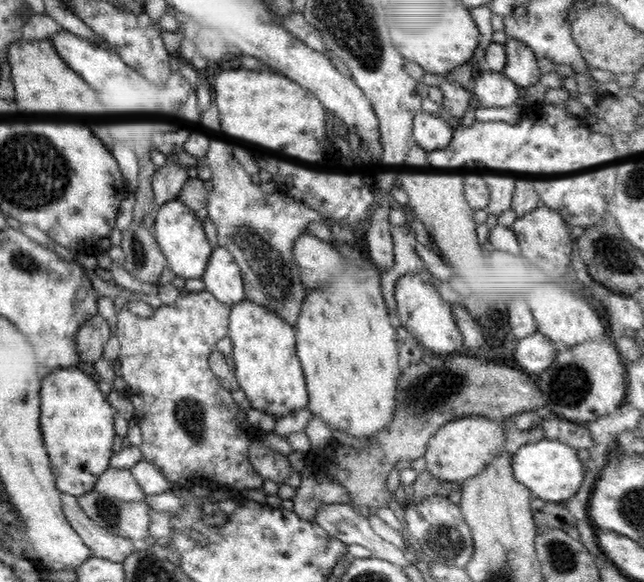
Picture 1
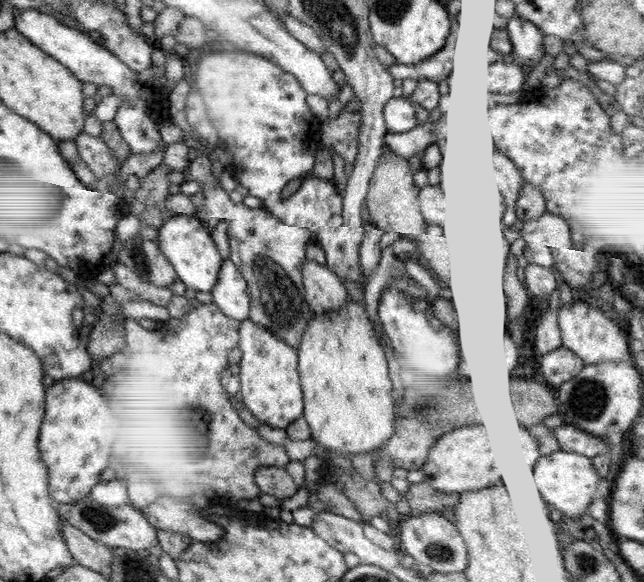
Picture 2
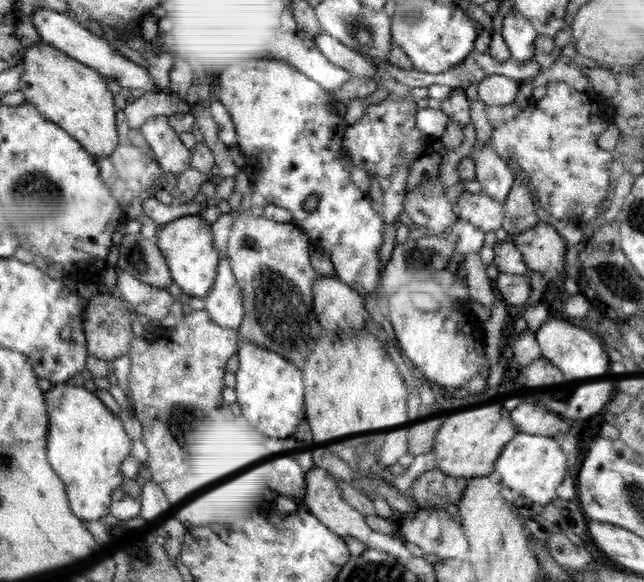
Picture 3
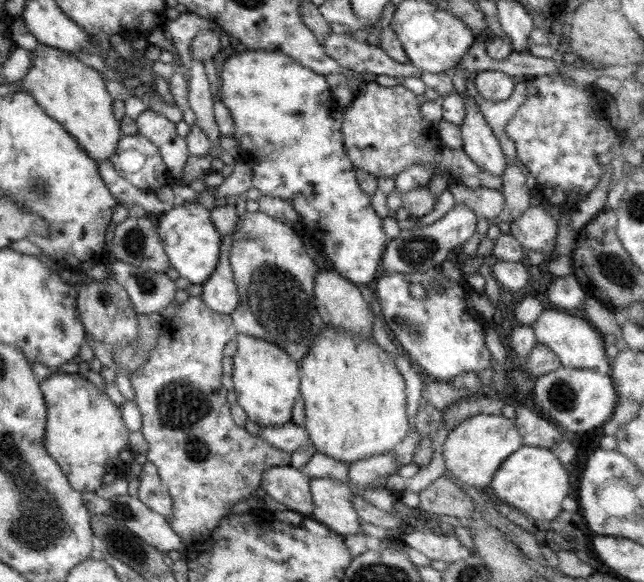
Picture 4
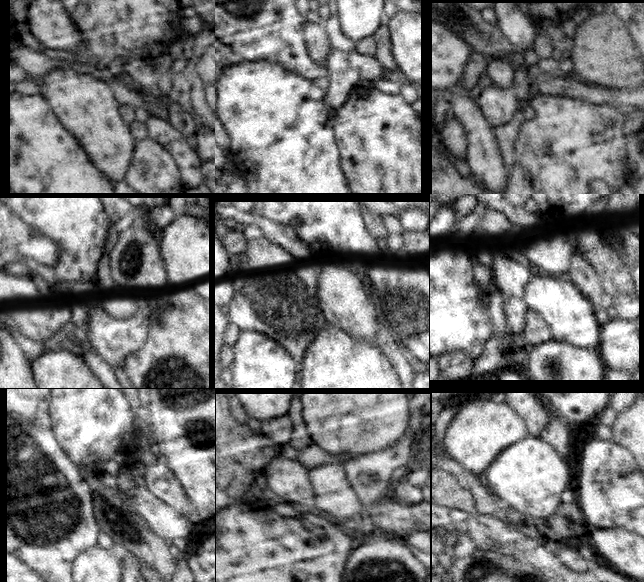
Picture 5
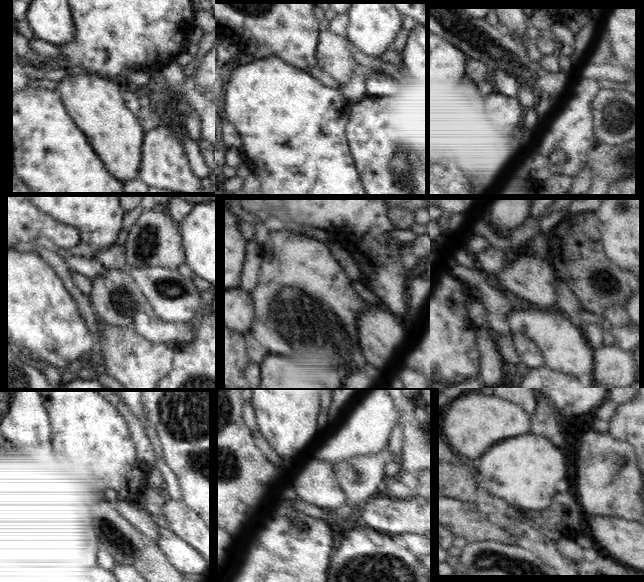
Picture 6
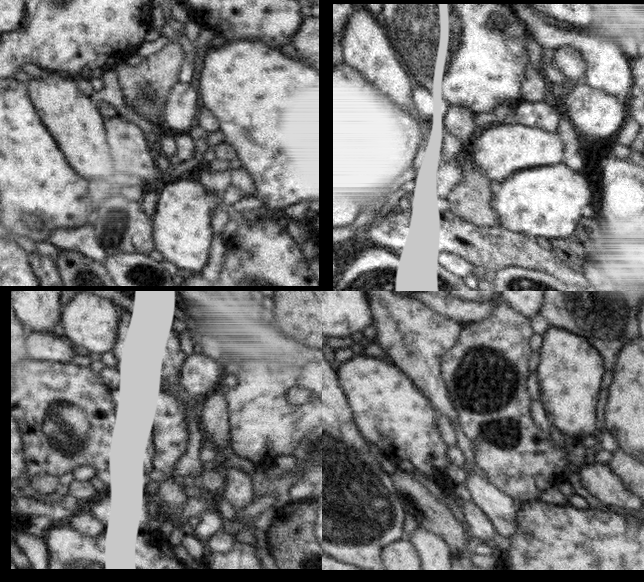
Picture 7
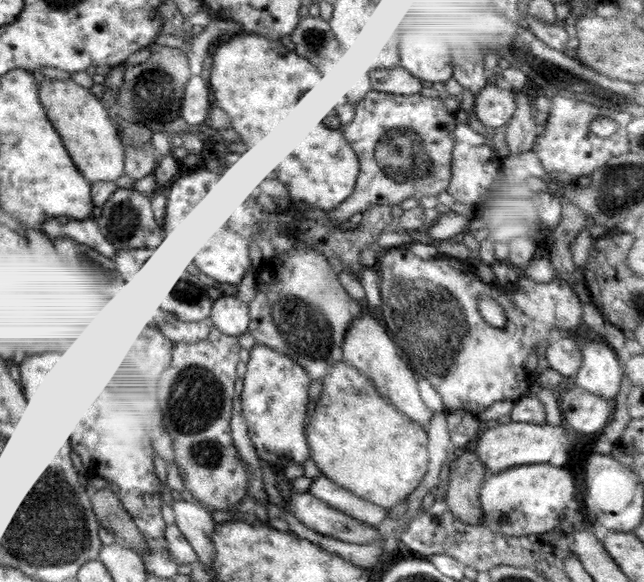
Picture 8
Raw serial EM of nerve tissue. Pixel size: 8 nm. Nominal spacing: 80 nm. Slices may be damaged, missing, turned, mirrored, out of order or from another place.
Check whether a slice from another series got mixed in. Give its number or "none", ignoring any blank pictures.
none

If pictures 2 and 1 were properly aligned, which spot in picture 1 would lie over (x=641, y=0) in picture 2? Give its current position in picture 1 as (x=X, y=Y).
(x=631, y=14)

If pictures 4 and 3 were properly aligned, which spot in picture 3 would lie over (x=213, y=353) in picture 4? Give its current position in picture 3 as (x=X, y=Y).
(x=218, y=367)

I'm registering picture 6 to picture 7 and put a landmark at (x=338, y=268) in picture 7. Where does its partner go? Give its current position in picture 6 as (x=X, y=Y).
(x=333, y=547)

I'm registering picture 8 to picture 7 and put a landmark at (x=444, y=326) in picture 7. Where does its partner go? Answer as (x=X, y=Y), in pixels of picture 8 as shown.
(x=158, y=351)

